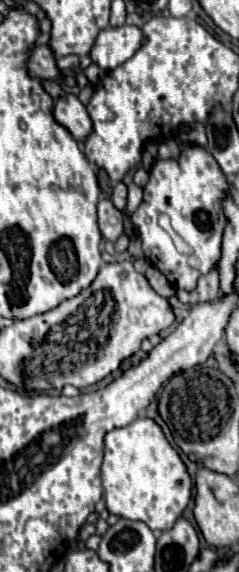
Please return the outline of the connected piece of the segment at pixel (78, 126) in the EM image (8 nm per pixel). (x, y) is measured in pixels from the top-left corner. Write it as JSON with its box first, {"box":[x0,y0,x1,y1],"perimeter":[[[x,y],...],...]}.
{"box":[52,94,92,142],"perimeter":[[[74,94],[60,96],[54,102],[54,110],[52,112],[54,112],[56,122],[60,126],[64,126],[74,136],[74,140],[82,142],[90,134],[92,120],[90,120],[84,104]]]}

